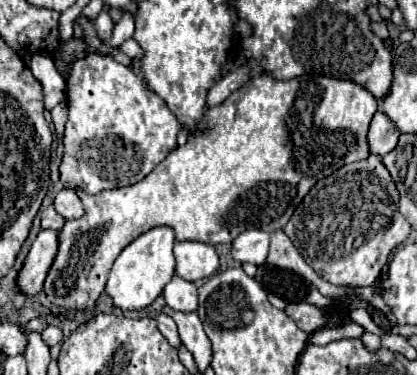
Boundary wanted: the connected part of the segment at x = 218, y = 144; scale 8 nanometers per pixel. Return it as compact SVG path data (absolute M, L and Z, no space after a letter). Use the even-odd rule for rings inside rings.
M270 73L252 77L222 105L212 107L206 115L204 129L194 139L188 139L186 145L176 147L142 181L124 189L100 191L98 195L88 195L76 187L86 215L76 221L66 221L60 231L60 249L44 281L46 297L66 309L92 309L104 291L110 267L120 251L138 235L158 225L172 227L178 241L202 241L210 245L232 243L244 229L260 227L270 233L282 229L316 181L332 175L340 165L362 161L370 155L368 125L376 109L376 97L348 79L304 75L276 81Z

